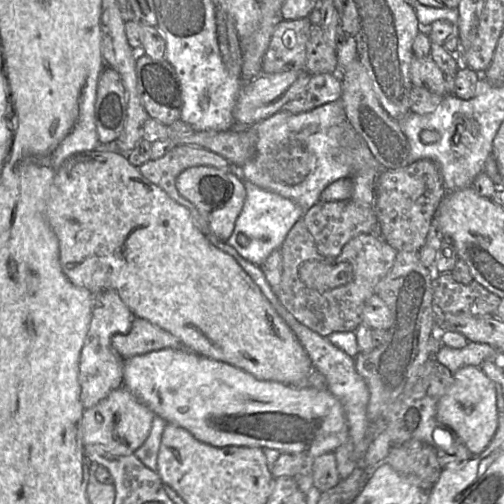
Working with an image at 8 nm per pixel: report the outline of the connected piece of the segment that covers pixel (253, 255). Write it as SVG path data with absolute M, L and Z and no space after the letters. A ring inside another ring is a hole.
M246 179L243 182L246 189L245 203L227 244L247 261L261 266L274 250L281 248L288 233L305 212L288 198L262 189Z

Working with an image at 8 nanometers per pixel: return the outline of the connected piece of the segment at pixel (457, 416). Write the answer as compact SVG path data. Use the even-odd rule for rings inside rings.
M468 365L453 373L453 382L437 403L436 419L449 427L474 455L480 455L490 443L498 426L496 391L480 366Z

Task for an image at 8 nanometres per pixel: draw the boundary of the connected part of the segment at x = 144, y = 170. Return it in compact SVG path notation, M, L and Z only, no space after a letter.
M176 145L163 157L149 160L139 171L149 181L162 188L173 200L188 209L191 217L204 235L214 235L212 230L193 203L184 198L177 189L178 176L194 166L210 166L218 169L235 168L227 159L198 145Z

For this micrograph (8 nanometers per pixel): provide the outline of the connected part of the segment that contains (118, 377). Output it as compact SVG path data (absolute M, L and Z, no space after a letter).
M104 290L96 295L92 320L80 354L79 383L84 409L94 407L113 390L123 386L124 358L112 347L111 339L116 334L129 333L135 316L115 290Z

